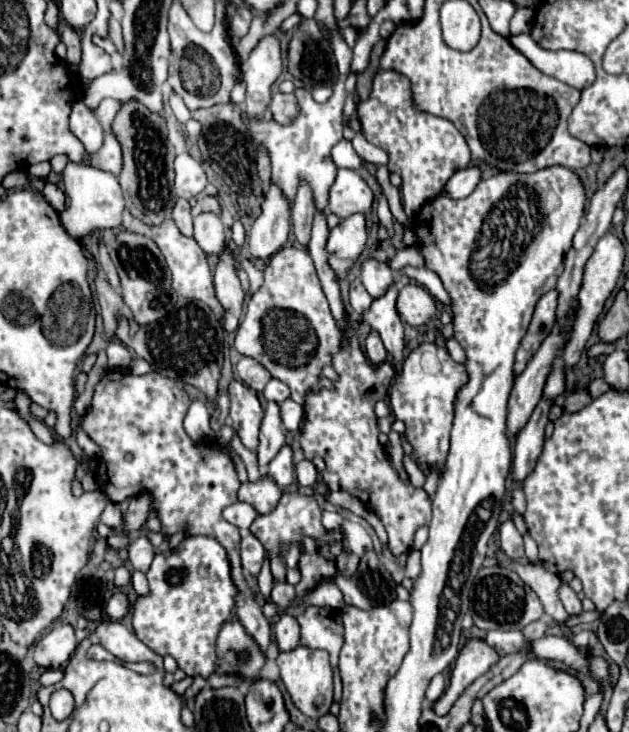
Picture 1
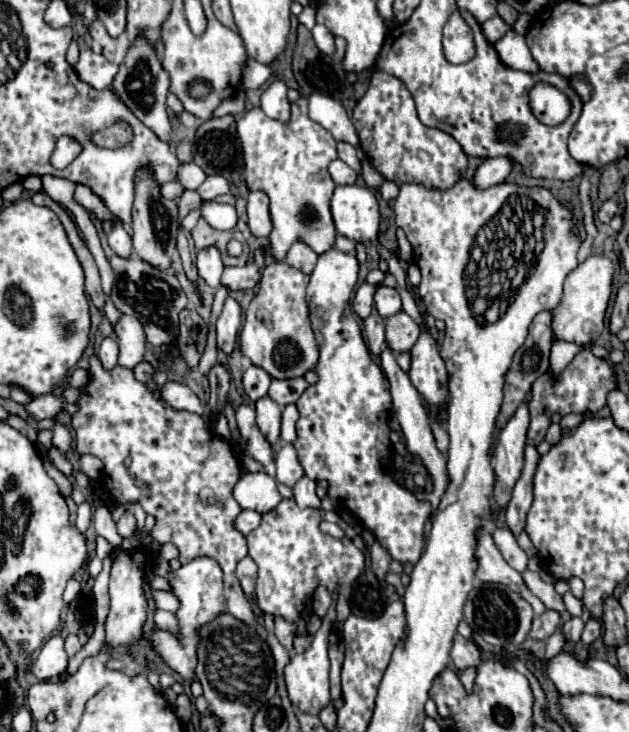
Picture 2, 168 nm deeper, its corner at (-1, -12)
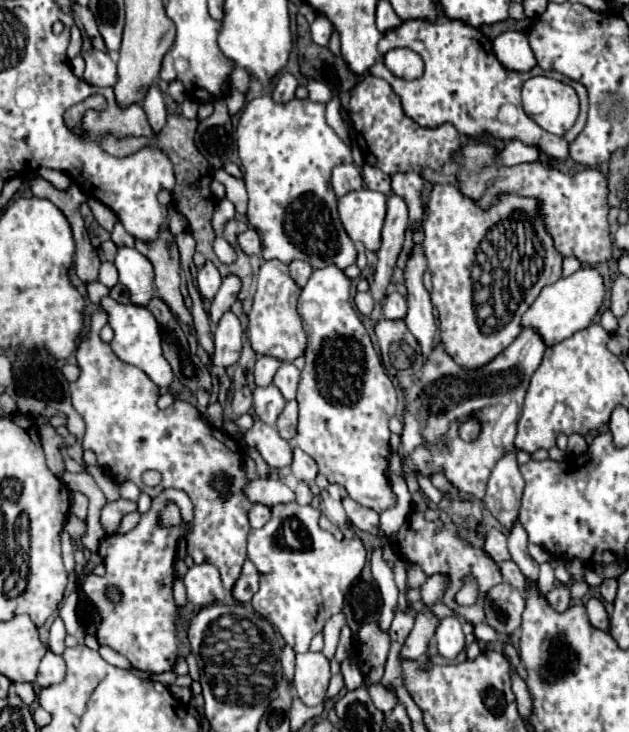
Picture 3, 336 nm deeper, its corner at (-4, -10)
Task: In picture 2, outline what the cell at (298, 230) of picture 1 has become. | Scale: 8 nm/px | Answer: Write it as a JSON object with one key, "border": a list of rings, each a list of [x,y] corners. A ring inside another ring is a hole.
{"border":[[[297,240],[289,248],[285,262],[295,266],[295,268],[299,268],[299,270],[303,270],[305,274],[311,274],[313,268],[315,268],[315,262],[317,262],[317,254],[303,240]]]}

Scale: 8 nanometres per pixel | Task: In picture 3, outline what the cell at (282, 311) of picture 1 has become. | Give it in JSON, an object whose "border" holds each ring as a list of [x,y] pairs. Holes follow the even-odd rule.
{"border":[[[268,260],[260,266],[256,276],[256,294],[254,304],[248,314],[248,338],[252,348],[260,356],[274,356],[282,362],[292,362],[294,358],[304,354],[306,334],[302,328],[302,320],[296,312],[296,302],[300,296],[300,288],[292,282],[288,274],[288,266],[280,260]]]}

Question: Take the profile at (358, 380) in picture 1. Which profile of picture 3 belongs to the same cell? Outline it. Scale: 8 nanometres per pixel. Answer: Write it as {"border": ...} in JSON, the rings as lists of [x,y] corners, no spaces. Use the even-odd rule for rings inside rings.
{"border":[[[336,266],[314,270],[298,298],[298,314],[304,322],[308,344],[304,352],[306,366],[302,370],[296,394],[298,434],[292,442],[296,442],[300,450],[310,454],[318,462],[318,468],[328,478],[328,482],[344,486],[352,500],[376,512],[386,510],[394,502],[392,490],[388,486],[388,420],[396,412],[398,392],[388,378],[366,328],[362,326],[356,310],[350,304],[350,278],[342,270],[336,270]]]}

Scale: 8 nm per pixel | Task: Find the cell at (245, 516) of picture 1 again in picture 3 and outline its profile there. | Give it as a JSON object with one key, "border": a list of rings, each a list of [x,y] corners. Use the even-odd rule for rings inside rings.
{"border":[[[254,504],[254,508],[252,508],[250,514],[248,514],[250,526],[252,526],[252,528],[260,528],[260,526],[264,526],[264,524],[270,520],[270,516],[272,516],[272,512],[270,512],[268,506],[264,506],[264,504]]]}

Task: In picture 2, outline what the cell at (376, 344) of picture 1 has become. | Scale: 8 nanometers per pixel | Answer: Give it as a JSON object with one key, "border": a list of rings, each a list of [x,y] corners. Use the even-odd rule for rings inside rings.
{"border":[[[377,310],[371,312],[371,316],[363,322],[365,328],[365,336],[367,336],[367,344],[373,356],[381,354],[381,348],[385,346],[385,324],[383,318],[377,316]]]}

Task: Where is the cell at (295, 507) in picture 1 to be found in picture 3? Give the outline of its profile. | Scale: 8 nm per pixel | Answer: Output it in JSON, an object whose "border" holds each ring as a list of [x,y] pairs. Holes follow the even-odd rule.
{"border":[[[296,502],[278,504],[272,508],[270,522],[248,534],[248,560],[260,574],[260,590],[252,598],[252,608],[278,628],[284,642],[292,646],[294,652],[308,652],[310,640],[322,632],[330,616],[342,610],[346,590],[360,576],[366,562],[366,550],[362,546],[346,548],[344,542],[338,542],[330,532],[318,526],[318,518],[320,512],[312,506],[300,506]]]}

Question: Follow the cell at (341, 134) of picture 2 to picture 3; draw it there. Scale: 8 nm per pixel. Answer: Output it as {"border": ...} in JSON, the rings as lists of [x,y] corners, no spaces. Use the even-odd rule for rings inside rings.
{"border":[[[308,80],[306,88],[310,92],[310,100],[314,100],[314,102],[326,104],[332,96],[332,91],[328,90],[328,86],[324,86],[324,82],[320,82],[320,80]]]}

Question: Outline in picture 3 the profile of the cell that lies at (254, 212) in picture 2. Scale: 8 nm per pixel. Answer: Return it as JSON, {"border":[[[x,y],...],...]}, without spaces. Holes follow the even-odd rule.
{"border":[[[248,228],[244,234],[238,236],[238,246],[248,256],[256,256],[262,252],[262,242],[260,242],[256,230],[252,230],[252,228]]]}

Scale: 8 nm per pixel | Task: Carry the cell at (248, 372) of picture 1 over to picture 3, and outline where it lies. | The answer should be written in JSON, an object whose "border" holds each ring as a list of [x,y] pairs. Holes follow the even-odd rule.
{"border":[[[260,356],[258,362],[256,362],[256,368],[254,368],[256,384],[258,386],[272,384],[272,378],[274,378],[278,366],[280,366],[280,360],[278,358],[274,358],[274,356]]]}

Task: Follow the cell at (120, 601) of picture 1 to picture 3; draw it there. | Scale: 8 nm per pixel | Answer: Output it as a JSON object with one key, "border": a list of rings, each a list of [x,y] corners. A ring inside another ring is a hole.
{"border":[[[162,490],[156,498],[152,498],[152,506],[148,512],[144,512],[140,516],[140,522],[136,524],[136,528],[132,528],[126,534],[106,534],[100,540],[100,548],[98,548],[98,556],[102,556],[102,562],[106,566],[106,574],[102,578],[98,576],[86,576],[80,586],[82,592],[94,602],[94,606],[98,608],[102,622],[98,626],[98,642],[102,646],[110,646],[112,650],[120,652],[122,656],[126,656],[134,668],[142,670],[142,672],[150,672],[150,674],[160,674],[160,672],[168,672],[174,668],[176,662],[176,604],[172,598],[172,584],[176,580],[176,572],[174,572],[174,562],[176,562],[176,546],[178,540],[184,538],[190,532],[194,520],[194,506],[188,498],[188,494],[184,494],[182,490]],[[172,500],[180,506],[182,510],[182,524],[174,526],[174,528],[158,528],[158,512],[162,510],[162,506]],[[108,584],[114,584],[122,590],[122,602],[120,604],[112,604],[104,590]]]}

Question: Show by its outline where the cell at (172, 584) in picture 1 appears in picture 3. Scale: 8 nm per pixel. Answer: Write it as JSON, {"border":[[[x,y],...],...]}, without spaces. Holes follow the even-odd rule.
{"border":[[[196,564],[182,578],[188,594],[188,602],[196,608],[222,602],[226,592],[220,580],[220,572],[212,564]]]}

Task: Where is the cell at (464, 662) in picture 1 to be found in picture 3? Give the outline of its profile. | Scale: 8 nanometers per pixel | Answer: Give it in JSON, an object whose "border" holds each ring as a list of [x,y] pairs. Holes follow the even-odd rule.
{"border":[[[448,616],[442,618],[438,622],[436,634],[436,648],[444,658],[456,658],[460,650],[464,650],[464,632],[462,632],[462,624],[458,622],[456,616]]]}

